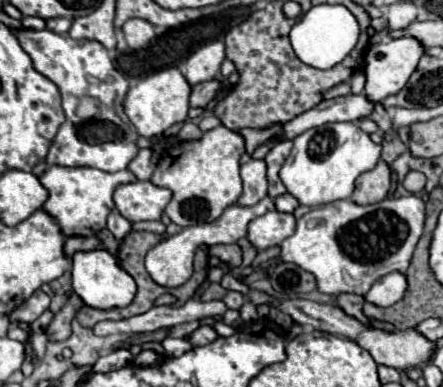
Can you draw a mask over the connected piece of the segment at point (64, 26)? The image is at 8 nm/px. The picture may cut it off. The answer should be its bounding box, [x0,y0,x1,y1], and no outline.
[46,18,72,34]

